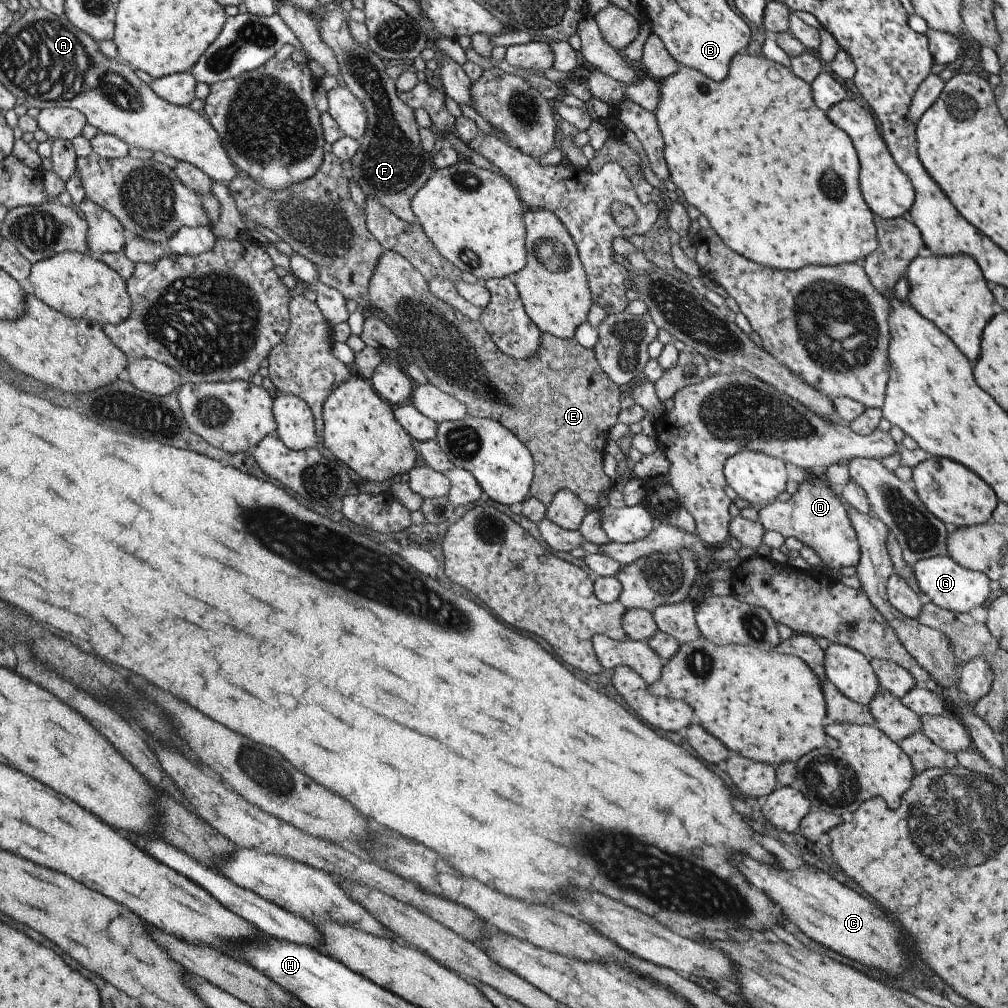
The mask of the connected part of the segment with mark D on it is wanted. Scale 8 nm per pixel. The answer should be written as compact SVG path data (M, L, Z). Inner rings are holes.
M810 475L799 483L798 490L784 502L773 501L762 505L759 512L760 524L765 530L780 532L784 538L794 536L804 546L809 546L820 556L822 563L832 568L857 566L861 548L856 531L848 516L847 506L835 487L825 477Z

